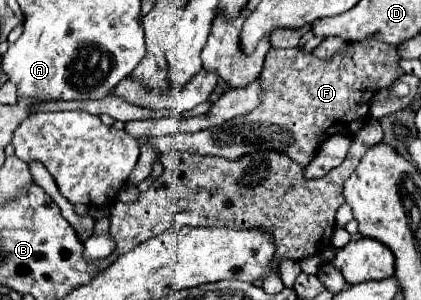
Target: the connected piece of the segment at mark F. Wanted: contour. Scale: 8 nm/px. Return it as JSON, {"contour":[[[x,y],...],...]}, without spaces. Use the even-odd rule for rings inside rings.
{"contour":[[[373,39],[355,41],[329,61],[319,59],[315,55],[307,55],[301,49],[269,49],[265,67],[261,71],[265,95],[263,95],[263,103],[255,111],[251,111],[249,115],[229,119],[219,127],[209,127],[195,133],[171,133],[163,137],[151,137],[145,143],[153,147],[157,153],[187,151],[187,153],[199,153],[199,155],[221,155],[227,159],[239,159],[245,153],[255,149],[275,149],[289,155],[299,165],[307,165],[327,137],[353,135],[369,119],[369,105],[373,95],[379,89],[389,87],[401,75],[403,75],[403,69],[399,67],[397,47],[385,45]]]}

